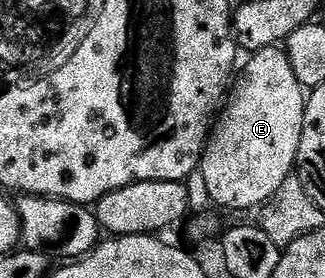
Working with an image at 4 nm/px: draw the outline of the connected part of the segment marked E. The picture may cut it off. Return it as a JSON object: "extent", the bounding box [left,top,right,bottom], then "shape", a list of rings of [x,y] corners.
{"extent":[201,46,307,210],"shape":[[[270,46],[254,51],[248,58],[251,59],[244,66],[242,63],[225,99],[225,105],[211,127],[201,163],[211,202],[215,206],[224,206],[227,210],[251,210],[254,206],[255,210],[262,207],[271,201],[285,178],[293,173],[301,144],[303,113],[307,107],[305,88],[293,73],[293,64],[289,64],[286,49]]]}

